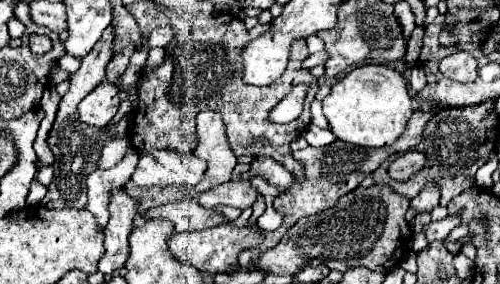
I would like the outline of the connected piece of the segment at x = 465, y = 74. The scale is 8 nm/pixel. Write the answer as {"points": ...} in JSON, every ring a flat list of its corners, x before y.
{"points":[[456,52,452,56,446,56,439,64,439,70,446,77,460,83,474,82,476,72,476,60,470,52]]}

